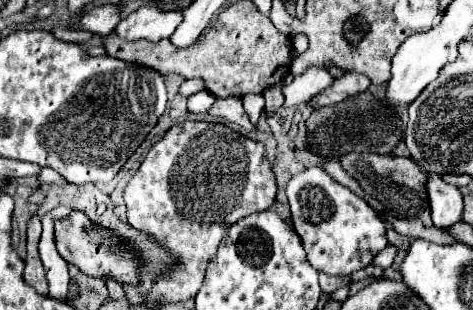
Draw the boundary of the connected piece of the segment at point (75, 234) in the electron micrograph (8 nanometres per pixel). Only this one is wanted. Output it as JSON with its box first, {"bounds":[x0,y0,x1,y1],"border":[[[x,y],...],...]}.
{"bounds":[54,210,144,288],"border":[[[72,210],[64,220],[56,222],[54,230],[56,230],[58,252],[68,264],[74,264],[84,274],[100,280],[112,278],[124,286],[132,286],[132,288],[140,286],[140,266],[144,258],[130,242],[120,240],[120,236],[114,230],[92,222],[82,210]]]}

